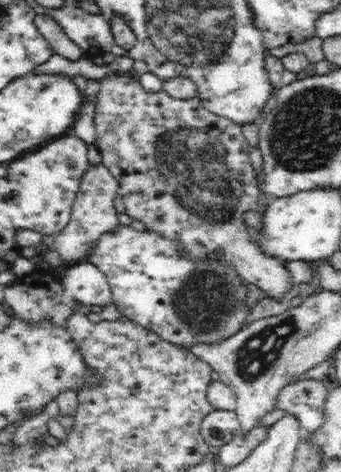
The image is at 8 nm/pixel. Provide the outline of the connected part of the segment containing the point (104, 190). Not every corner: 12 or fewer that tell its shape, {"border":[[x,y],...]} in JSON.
{"border":[[89,166],[70,222],[52,243],[64,264],[86,262],[120,224],[118,181]]}

